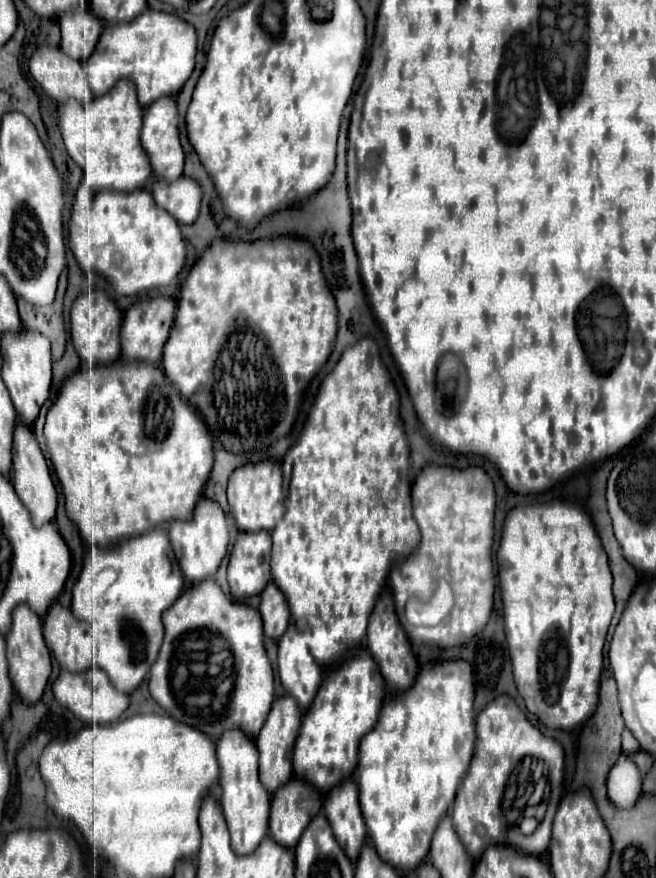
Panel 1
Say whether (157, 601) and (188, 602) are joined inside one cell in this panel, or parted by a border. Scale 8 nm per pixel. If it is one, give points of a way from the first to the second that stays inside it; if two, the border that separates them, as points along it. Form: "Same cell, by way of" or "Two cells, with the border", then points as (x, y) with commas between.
Two cells, with the border (147, 680), (154, 662), (159, 659), (158, 654), (162, 647), (163, 637), (165, 636), (162, 616), (178, 600), (187, 586)

